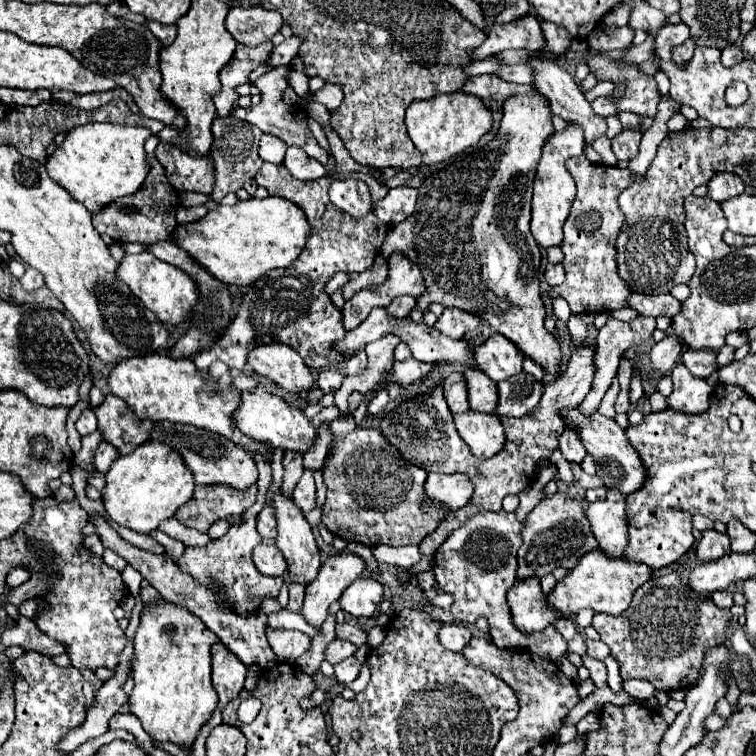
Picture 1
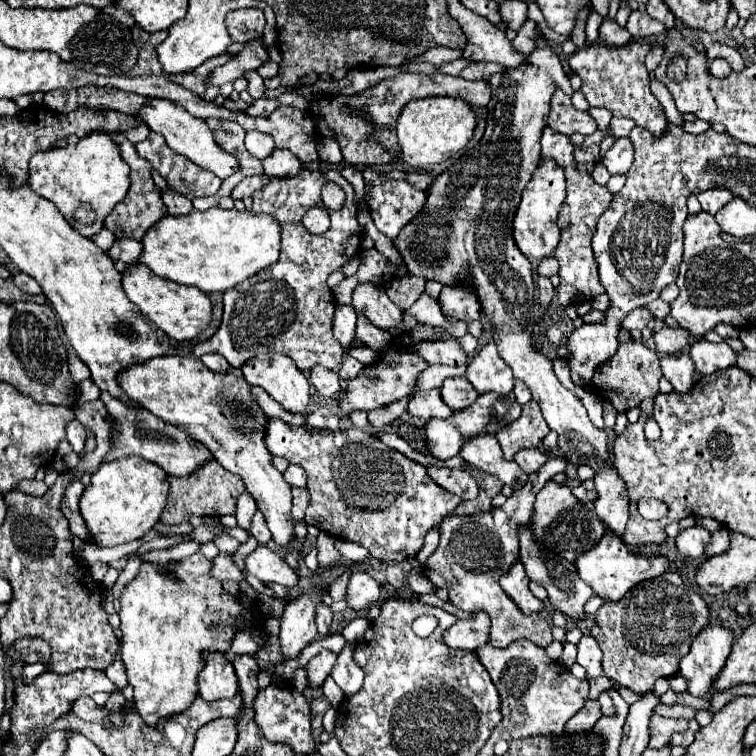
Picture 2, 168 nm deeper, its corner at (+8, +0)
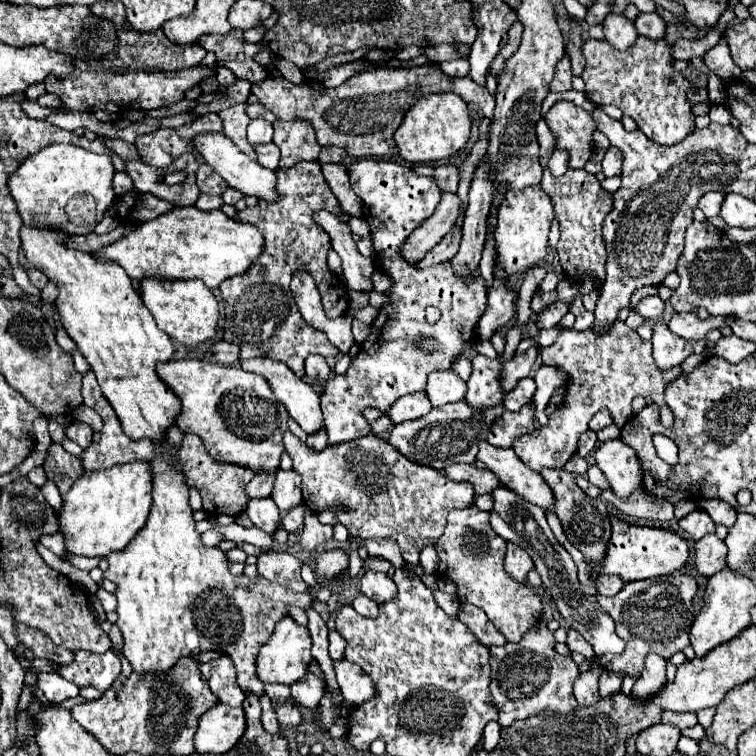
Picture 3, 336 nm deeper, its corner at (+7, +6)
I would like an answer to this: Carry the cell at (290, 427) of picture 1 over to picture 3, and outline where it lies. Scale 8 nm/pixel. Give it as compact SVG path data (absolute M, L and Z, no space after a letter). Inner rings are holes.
M288 431L284 433L284 447L294 461L294 471L302 477L304 503L312 507L314 513L336 509L340 505L350 507L350 511L336 509L338 521L350 535L362 539L396 539L404 561L412 567L418 565L420 551L426 545L436 545L444 533L448 513L474 503L472 485L466 481L450 481L442 471L408 461L392 449L388 441L372 433L356 441L326 447L322 453L314 453Z

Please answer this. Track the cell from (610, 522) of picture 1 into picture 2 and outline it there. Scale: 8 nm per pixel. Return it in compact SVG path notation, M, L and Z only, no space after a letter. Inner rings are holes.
M603 467L603 471L599 471L593 481L599 493L595 501L595 515L605 523L609 531L621 537L627 525L627 517L629 517L627 489L617 469L611 469L611 467Z

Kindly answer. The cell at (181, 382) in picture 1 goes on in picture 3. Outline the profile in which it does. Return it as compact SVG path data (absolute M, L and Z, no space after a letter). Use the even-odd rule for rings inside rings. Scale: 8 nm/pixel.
M180 359L158 365L158 375L162 381L174 389L174 393L182 401L182 413L176 423L184 433L196 433L202 437L208 453L222 463L238 463L252 471L278 471L280 455L284 453L282 435L288 431L288 411L280 401L276 401L272 387L262 375L248 373L240 365L216 365L196 359Z

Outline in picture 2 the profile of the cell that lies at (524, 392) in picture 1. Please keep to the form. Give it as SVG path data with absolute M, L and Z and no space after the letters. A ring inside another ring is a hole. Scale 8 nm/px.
M487 393L487 395L479 395L479 399L463 409L463 411L455 411L449 419L431 419L427 423L425 429L425 437L429 441L429 453L437 459L449 459L453 455L459 455L461 445L467 437L475 437L475 435L485 435L485 433L497 433L499 429L503 429L507 423L511 423L513 419L517 419L521 415L521 405L515 401L515 395L495 395L495 393Z

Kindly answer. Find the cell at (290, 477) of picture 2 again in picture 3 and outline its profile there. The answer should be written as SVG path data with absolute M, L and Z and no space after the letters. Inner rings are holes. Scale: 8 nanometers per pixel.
M278 471L276 473L276 483L274 483L274 491L272 491L272 501L278 505L280 513L286 515L294 505L298 505L302 501L302 493L300 493L300 475L296 475L296 471Z

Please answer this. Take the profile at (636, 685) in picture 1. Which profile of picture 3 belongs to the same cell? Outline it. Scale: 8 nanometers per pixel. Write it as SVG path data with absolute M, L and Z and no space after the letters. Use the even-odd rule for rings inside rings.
M568 629L568 639L566 639L566 645L568 645L568 649L570 651L578 651L578 653L582 653L584 657L592 657L594 653L592 653L592 647L584 641L584 637L580 635L580 633L576 633L574 629Z

